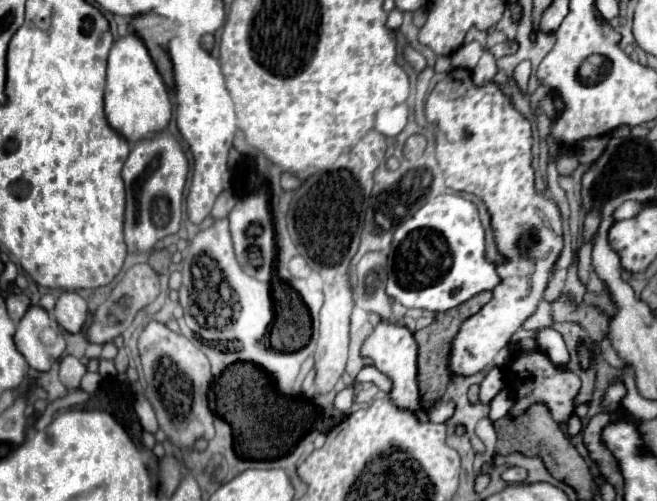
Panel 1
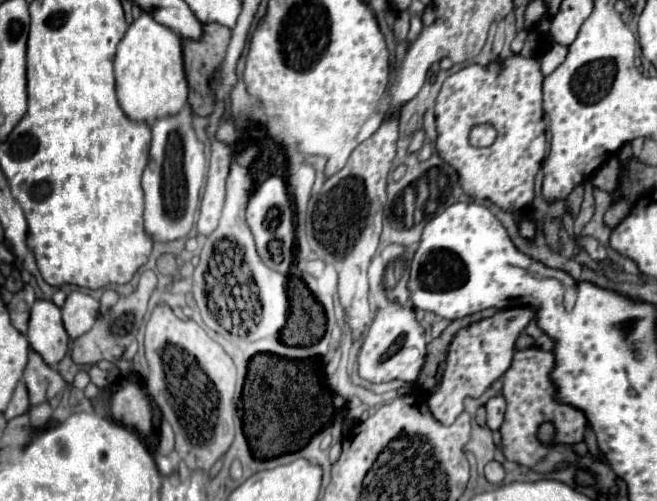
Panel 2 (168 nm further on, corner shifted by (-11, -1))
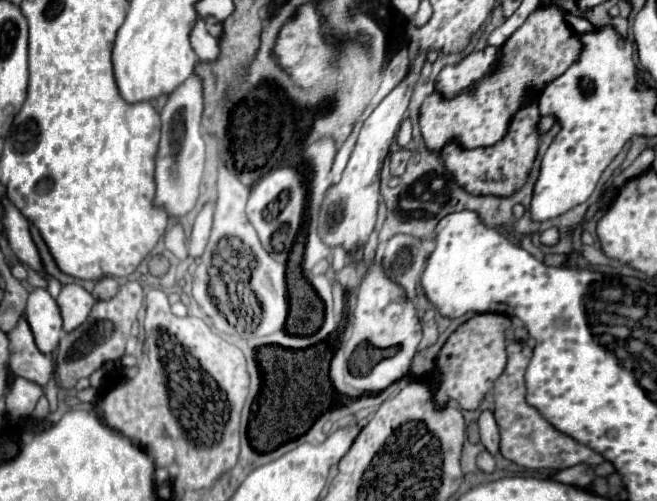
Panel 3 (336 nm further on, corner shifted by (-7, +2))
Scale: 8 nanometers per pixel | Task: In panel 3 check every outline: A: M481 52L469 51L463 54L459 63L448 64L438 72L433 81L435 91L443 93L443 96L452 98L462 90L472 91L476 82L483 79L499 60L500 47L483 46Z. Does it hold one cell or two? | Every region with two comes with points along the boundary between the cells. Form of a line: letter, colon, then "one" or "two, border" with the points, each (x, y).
A: one

